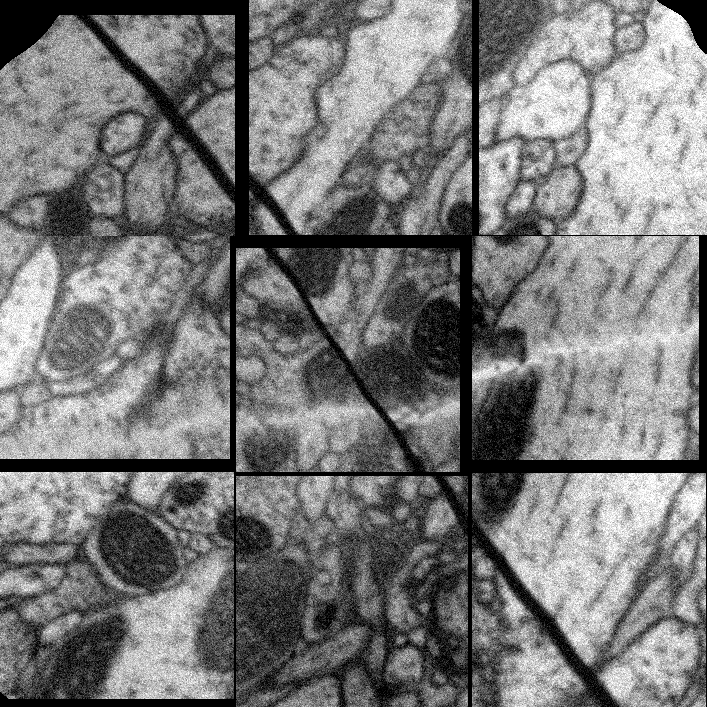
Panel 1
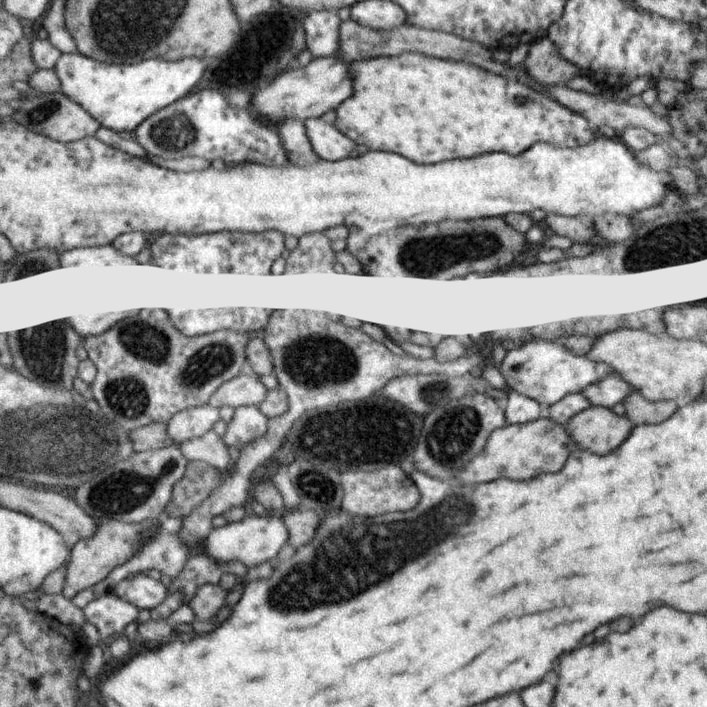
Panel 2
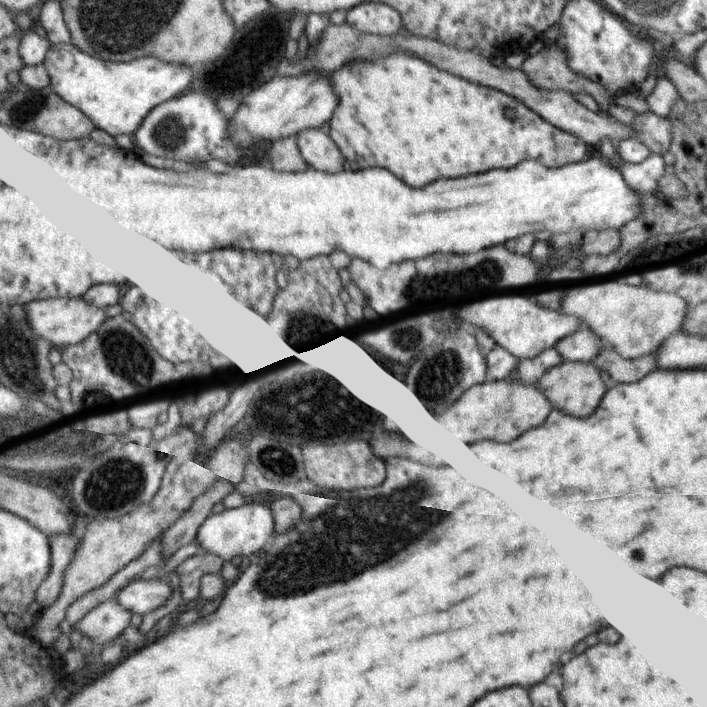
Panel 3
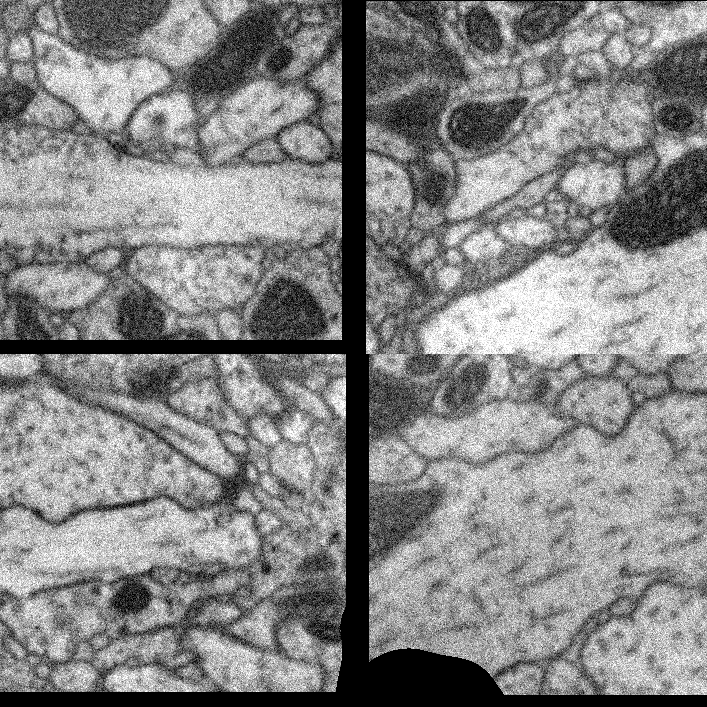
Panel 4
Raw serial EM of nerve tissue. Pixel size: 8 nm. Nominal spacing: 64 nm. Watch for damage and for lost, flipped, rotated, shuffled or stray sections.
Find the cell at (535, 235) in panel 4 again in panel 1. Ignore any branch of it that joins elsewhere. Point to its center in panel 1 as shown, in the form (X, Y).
(405, 669)

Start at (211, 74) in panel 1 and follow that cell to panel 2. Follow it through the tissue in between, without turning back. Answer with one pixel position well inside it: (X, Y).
(543, 64)

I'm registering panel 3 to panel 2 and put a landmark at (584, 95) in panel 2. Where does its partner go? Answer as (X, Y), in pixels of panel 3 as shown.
(580, 108)

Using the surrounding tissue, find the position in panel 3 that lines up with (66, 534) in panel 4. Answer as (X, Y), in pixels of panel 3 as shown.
(423, 202)

